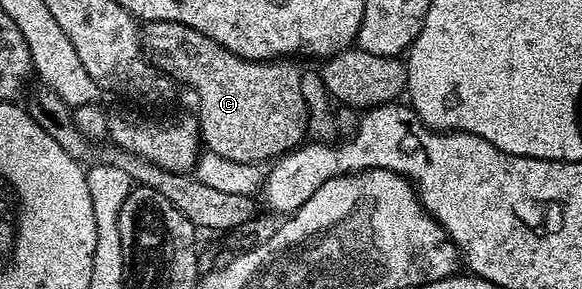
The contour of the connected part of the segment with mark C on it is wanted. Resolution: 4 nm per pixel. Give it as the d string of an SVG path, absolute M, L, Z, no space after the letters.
M174 21L148 22L143 45L161 56L160 72L178 86L190 85L201 96L200 140L206 150L235 163L269 163L292 153L306 140L306 96L300 90L303 69L296 60L243 59L203 31Z

